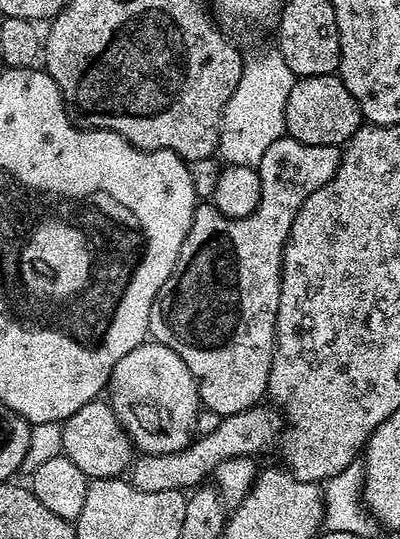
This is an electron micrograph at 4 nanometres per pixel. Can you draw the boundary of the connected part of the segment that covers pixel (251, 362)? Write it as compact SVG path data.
M283 136L263 152L259 167L261 199L259 208L246 218L223 216L212 204L198 205L187 240L179 248L179 260L167 276L167 284L159 288L151 304L149 334L152 341L161 342L187 364L197 381L201 405L206 411L224 416L238 414L258 405L266 397L269 373L273 363L273 345L277 343L277 313L281 291L281 261L299 208L335 172L341 163L340 146L316 146Z

